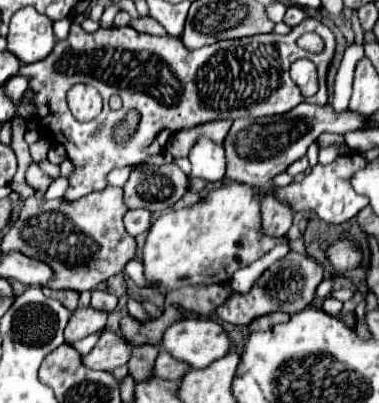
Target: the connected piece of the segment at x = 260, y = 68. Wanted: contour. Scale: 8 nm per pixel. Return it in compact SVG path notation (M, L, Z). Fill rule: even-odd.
M315 18L301 22L287 36L273 32L263 36L221 40L197 50L185 48L181 38L169 34L141 34L131 26L87 34L73 22L69 38L63 42L57 40L57 46L49 58L37 64L25 64L19 74L31 76L29 88L35 92L33 102L37 108L37 118L41 126L53 134L53 142L57 138L57 144L65 146L67 158L75 164L75 172L69 176L71 188L67 190L65 198L77 200L89 192L103 190L107 186L105 176L113 168L123 168L163 154L169 136L181 130L191 130L213 120L277 116L293 110L301 102L311 102L317 106L329 104L327 70L333 62L335 46L337 42L331 28ZM305 32L317 32L323 38L325 50L321 54L311 54L297 46L297 38ZM299 58L309 58L317 66L319 92L315 96L303 98L297 84L289 76L289 66ZM75 84L91 84L103 98L103 112L89 124L79 124L67 106L67 92ZM113 94L121 96L121 110L111 110L107 106L109 96ZM131 108L141 114L141 122L131 134L129 142L125 146L117 146L109 134Z

